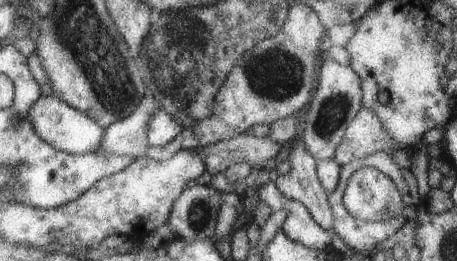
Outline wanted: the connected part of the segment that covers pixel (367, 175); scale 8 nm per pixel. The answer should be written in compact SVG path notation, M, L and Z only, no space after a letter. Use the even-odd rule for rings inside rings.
M361 167L351 173L342 203L347 214L362 221L389 220L402 207L394 182L372 167Z

